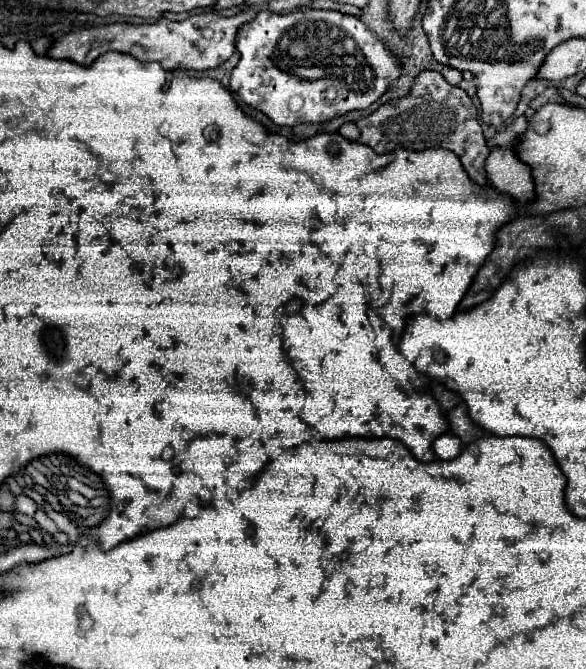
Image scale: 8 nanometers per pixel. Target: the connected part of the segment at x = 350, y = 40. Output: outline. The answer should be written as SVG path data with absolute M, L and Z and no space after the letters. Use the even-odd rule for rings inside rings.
M306 9L286 15L260 11L254 21L248 21L238 29L236 49L240 51L240 61L230 73L228 89L236 99L266 113L276 125L292 127L298 123L322 123L354 109L366 109L400 75L396 57L366 29L366 25L354 15L344 15L340 11ZM316 67L328 69L328 75L320 79L314 77Z

